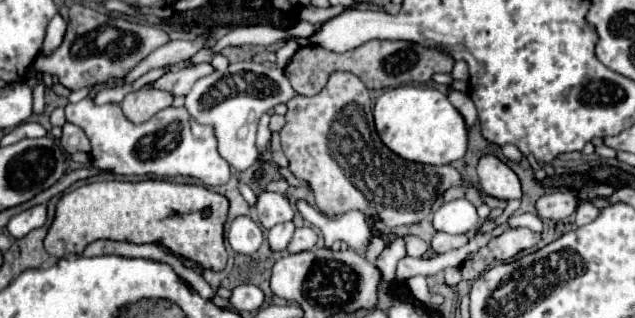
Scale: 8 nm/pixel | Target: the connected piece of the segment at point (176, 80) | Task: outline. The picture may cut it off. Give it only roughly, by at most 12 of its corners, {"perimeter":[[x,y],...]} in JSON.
{"perimeter":[[211,64],[167,72],[145,86],[185,96],[199,78],[213,74]]}

